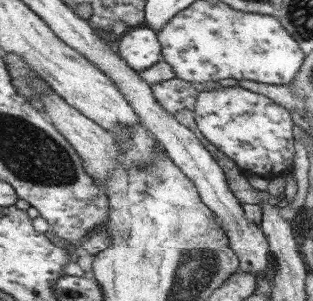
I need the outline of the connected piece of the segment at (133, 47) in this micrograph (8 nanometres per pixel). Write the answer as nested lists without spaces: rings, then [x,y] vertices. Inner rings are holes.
[[[144,25],[142,28],[124,29],[117,50],[126,64],[136,71],[146,71],[154,67],[160,58],[156,31]]]

